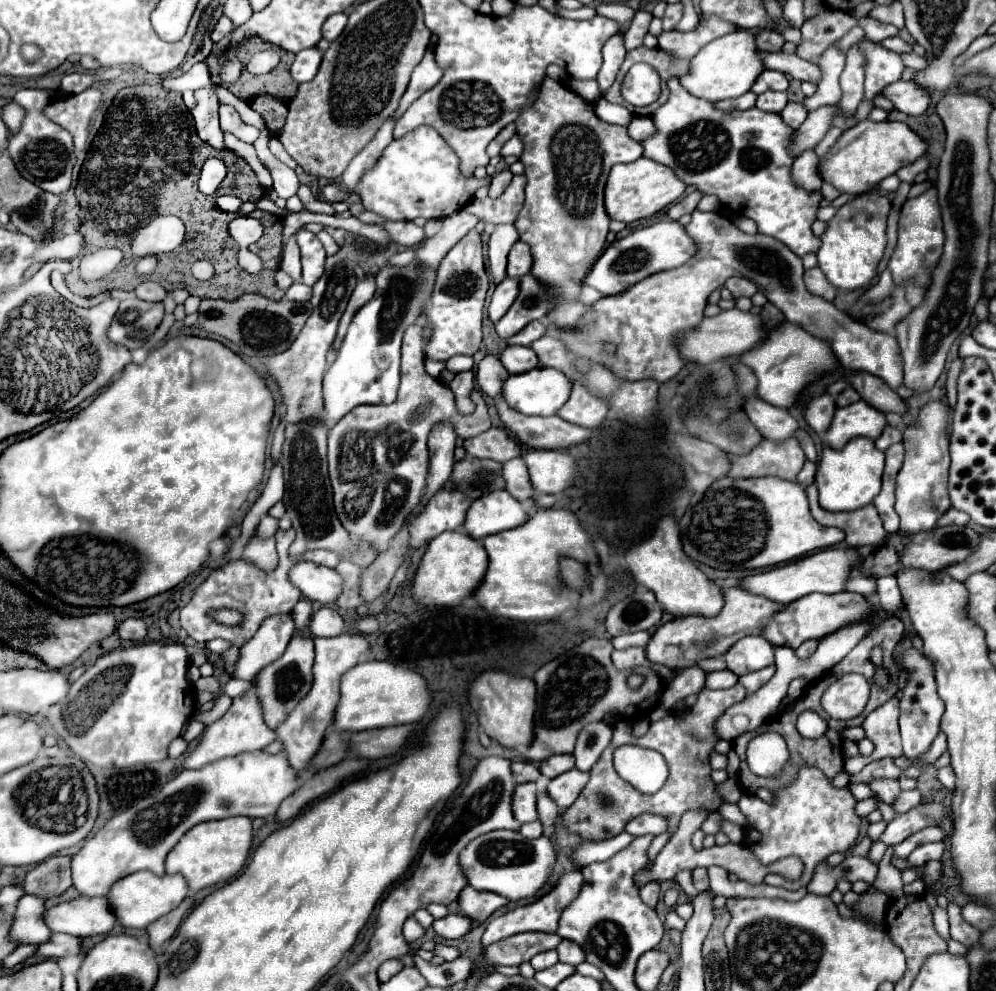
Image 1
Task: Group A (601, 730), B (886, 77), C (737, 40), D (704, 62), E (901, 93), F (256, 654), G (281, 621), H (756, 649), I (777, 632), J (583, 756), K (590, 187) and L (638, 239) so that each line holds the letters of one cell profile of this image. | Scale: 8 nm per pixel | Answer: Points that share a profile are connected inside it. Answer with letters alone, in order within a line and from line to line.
A J
B
C D
E
F G
H
I
K
L

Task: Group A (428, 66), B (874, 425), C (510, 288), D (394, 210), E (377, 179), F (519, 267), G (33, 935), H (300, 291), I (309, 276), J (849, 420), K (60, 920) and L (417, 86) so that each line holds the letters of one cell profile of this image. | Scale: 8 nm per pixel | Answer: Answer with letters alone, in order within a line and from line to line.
A L
B J
C
D E
F
G
H
I
K

